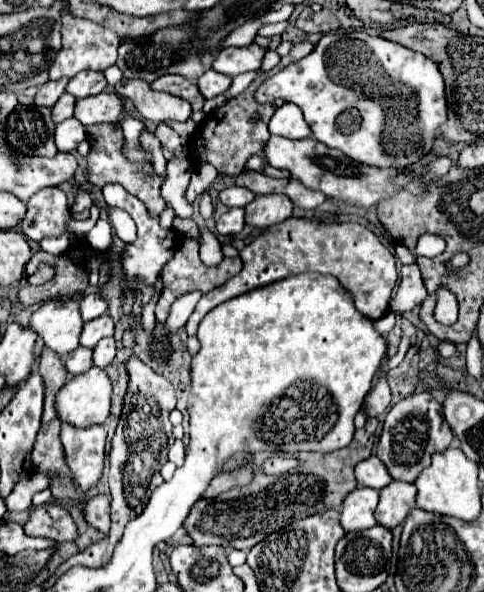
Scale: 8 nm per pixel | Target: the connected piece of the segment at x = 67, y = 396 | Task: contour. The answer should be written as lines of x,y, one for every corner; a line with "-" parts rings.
97,366
73,376
57,396
61,420
79,428
103,424
111,410
111,390
111,378

